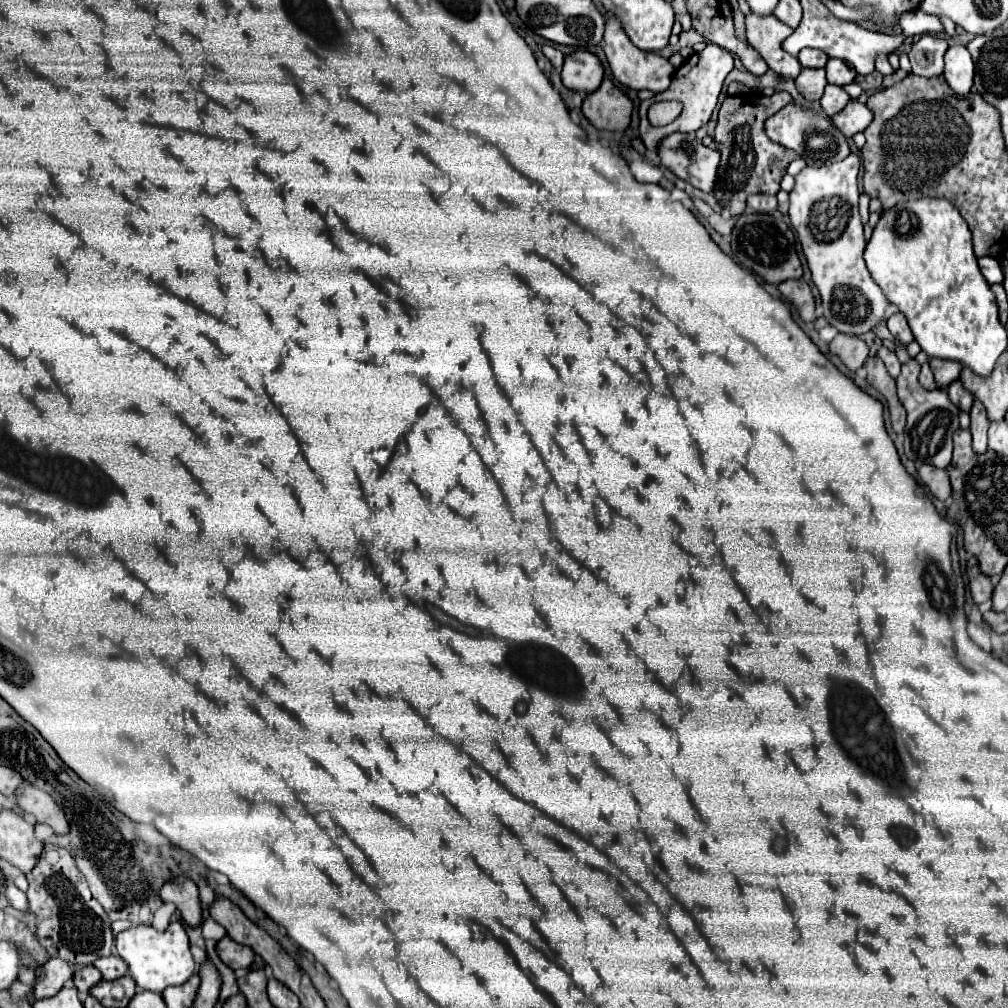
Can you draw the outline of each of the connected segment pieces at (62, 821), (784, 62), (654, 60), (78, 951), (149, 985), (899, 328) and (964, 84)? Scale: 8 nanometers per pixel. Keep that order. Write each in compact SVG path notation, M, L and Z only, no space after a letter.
M20 785L16 789L16 799L24 813L32 815L38 823L50 825L56 835L68 833L68 821L62 809L56 805L56 801L48 793L34 789L32 785Z
M748 15L746 35L748 35L748 43L762 55L762 59L778 77L786 77L786 79L798 77L798 73L802 71L800 61L782 49L782 41L792 35L792 29L788 25L776 21L774 15L770 17Z
M602 7L602 17L606 19L606 25L604 25L604 41L602 41L602 49L606 53L606 59L608 59L608 65L610 65L610 71L612 75L626 87L630 89L650 89L654 93L662 93L668 89L670 85L670 79L672 79L672 73L674 73L674 67L668 59L664 59L662 55L658 53L646 53L638 47L632 45L632 41L628 39L620 19L616 19L616 15L612 15L612 11L604 9Z
M46 845L38 863L34 865L34 869L26 875L30 889L28 889L28 913L32 913L36 917L36 939L38 943L46 949L48 957L58 957L64 959L66 963L72 965L90 965L94 963L98 957L106 957L112 955L112 943L114 943L114 935L110 929L110 919L106 915L106 911L100 907L100 903L92 897L88 883L84 879L84 875L78 871L72 855L68 849L56 847L56 845Z
M180 921L168 925L166 931L156 931L150 925L130 927L116 935L116 951L126 961L130 977L140 989L162 993L170 985L182 985L194 973L194 959L188 945L188 935Z
M894 313L894 315L888 319L888 329L890 329L890 333L896 337L896 341L900 341L902 345L908 345L908 343L914 341L914 335L912 335L910 327L908 327L904 315L900 315L900 313Z
M952 45L946 51L946 69L944 79L950 85L956 95L964 97L970 95L972 83L974 83L974 63L968 55L968 49L962 45Z

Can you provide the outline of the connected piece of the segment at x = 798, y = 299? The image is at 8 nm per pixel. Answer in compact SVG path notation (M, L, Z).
M798 279L798 281L784 281L778 285L782 297L786 301L790 301L796 309L798 309L798 315L802 321L814 321L816 315L814 315L814 297L812 297L812 291L808 287L806 281Z

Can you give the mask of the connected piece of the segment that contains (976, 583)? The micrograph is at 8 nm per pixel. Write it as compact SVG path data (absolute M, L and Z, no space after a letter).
M968 567L966 575L968 575L968 581L970 581L970 593L972 593L974 603L980 605L984 601L990 601L990 597L992 597L992 579L986 577L978 567Z

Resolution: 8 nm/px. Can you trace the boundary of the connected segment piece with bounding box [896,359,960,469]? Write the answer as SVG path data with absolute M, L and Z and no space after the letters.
M910 359L902 365L900 375L896 377L900 403L908 411L908 425L904 431L904 435L906 435L906 443L904 443L906 457L912 459L916 463L916 467L922 463L928 463L928 465L946 469L950 459L952 459L952 435L958 429L958 413L960 411L948 399L948 393L944 389L928 391L924 387L920 387L918 373L920 373L918 361Z

